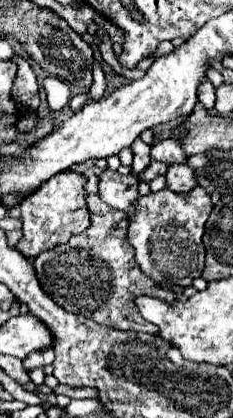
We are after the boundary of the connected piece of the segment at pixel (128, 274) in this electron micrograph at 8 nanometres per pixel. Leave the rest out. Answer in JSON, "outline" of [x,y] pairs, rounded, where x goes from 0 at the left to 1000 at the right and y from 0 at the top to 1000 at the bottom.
{"outline":[[[378,467],[378,500],[395,538],[361,562],[309,567],[292,581],[206,596],[146,620],[146,644],[180,691],[283,744],[343,749],[412,773],[472,778],[524,792],[618,792],[670,797],[584,744],[575,715],[601,706],[644,706],[721,725],[755,720],[755,701],[678,687],[635,667],[567,610],[567,586],[549,581],[549,514],[464,495],[421,467]]]}

